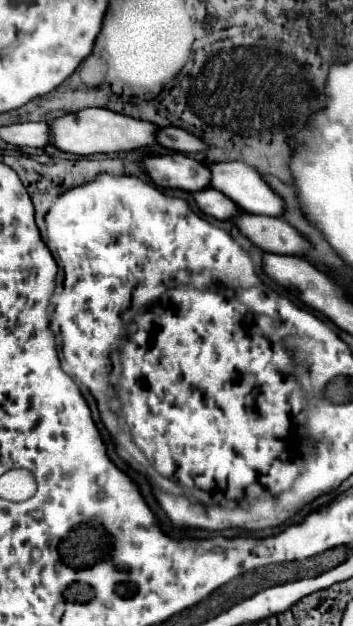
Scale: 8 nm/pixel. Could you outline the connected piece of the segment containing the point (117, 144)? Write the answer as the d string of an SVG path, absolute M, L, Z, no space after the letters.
M91 107L81 109L77 113L67 113L49 121L49 145L75 153L75 155L93 155L93 153L115 153L115 151L131 151L137 147L147 147L155 143L157 125L149 121L139 121L109 109Z

